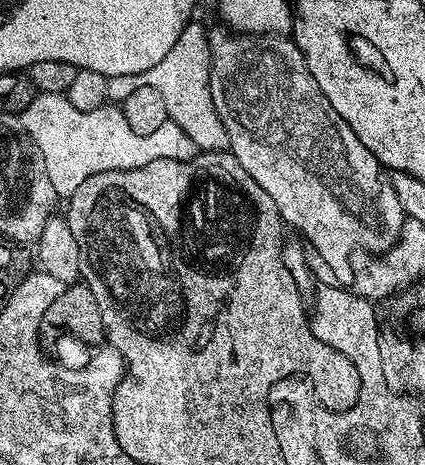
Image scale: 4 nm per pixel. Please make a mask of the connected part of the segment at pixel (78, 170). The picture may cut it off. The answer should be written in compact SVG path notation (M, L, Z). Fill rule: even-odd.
M35 95L27 109L21 113L23 129L41 150L45 158L45 170L49 170L49 182L53 182L56 197L70 198L93 174L105 170L133 170L137 166L147 166L161 158L190 160L189 148L185 144L167 138L167 132L153 130L153 134L133 134L129 122L125 122L122 107L104 106L97 110L77 110L66 95Z

